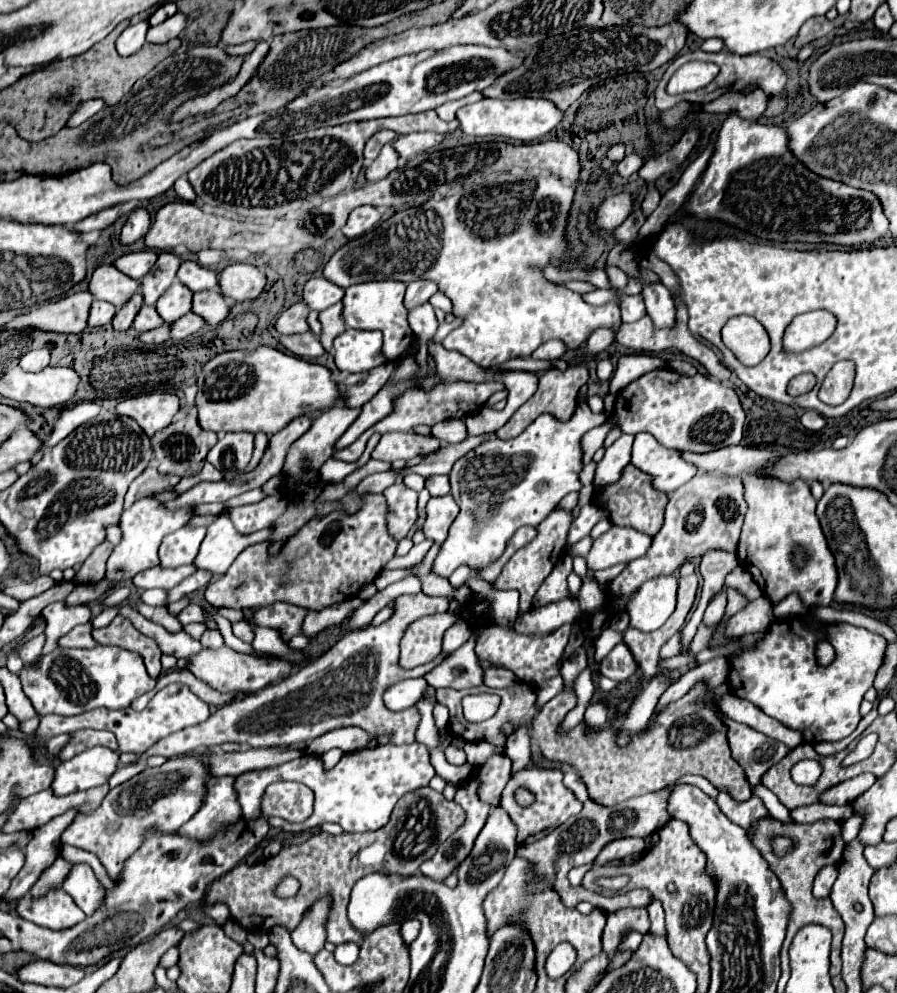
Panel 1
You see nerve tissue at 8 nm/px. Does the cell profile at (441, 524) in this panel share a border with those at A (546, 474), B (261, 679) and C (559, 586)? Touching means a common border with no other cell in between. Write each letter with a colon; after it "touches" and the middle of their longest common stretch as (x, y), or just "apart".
A: touches (455, 517)
B: apart
C: apart

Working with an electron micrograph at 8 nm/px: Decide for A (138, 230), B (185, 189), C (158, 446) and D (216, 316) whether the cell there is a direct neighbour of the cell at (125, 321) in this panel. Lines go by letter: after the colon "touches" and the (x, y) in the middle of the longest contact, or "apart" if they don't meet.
A: apart
B: apart
C: apart
D: apart

